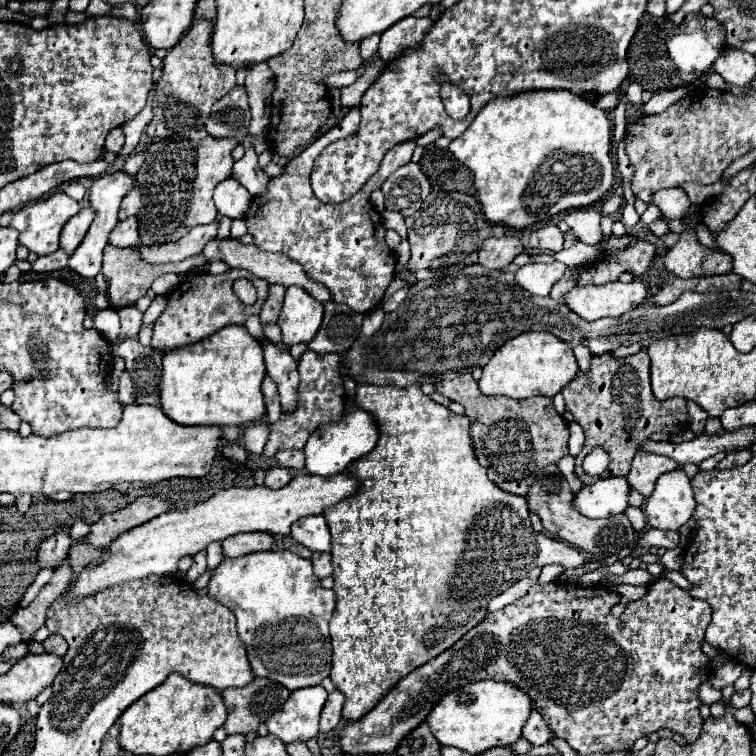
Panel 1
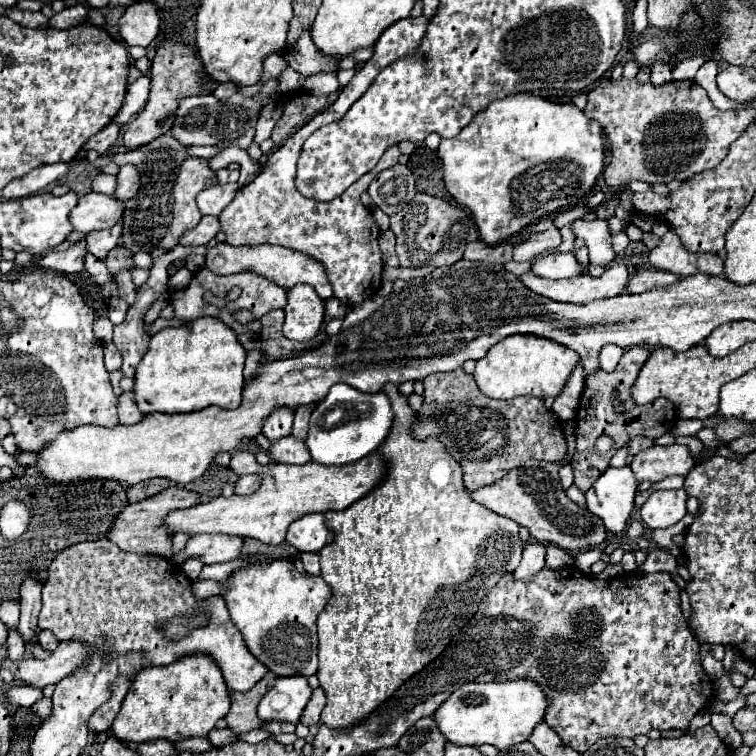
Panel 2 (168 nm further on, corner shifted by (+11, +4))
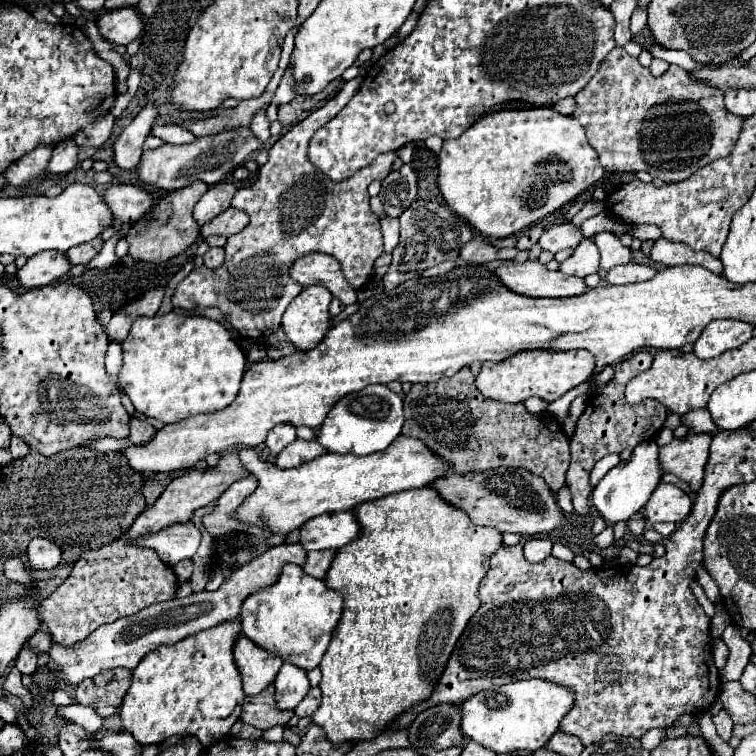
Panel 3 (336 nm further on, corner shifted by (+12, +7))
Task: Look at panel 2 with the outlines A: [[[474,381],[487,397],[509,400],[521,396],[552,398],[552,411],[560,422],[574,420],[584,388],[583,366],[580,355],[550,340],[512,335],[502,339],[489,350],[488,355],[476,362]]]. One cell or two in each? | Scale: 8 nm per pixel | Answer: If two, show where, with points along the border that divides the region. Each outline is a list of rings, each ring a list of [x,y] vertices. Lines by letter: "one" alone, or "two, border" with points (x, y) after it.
A: two, border (580, 365), (569, 376), (562, 391), (553, 399)

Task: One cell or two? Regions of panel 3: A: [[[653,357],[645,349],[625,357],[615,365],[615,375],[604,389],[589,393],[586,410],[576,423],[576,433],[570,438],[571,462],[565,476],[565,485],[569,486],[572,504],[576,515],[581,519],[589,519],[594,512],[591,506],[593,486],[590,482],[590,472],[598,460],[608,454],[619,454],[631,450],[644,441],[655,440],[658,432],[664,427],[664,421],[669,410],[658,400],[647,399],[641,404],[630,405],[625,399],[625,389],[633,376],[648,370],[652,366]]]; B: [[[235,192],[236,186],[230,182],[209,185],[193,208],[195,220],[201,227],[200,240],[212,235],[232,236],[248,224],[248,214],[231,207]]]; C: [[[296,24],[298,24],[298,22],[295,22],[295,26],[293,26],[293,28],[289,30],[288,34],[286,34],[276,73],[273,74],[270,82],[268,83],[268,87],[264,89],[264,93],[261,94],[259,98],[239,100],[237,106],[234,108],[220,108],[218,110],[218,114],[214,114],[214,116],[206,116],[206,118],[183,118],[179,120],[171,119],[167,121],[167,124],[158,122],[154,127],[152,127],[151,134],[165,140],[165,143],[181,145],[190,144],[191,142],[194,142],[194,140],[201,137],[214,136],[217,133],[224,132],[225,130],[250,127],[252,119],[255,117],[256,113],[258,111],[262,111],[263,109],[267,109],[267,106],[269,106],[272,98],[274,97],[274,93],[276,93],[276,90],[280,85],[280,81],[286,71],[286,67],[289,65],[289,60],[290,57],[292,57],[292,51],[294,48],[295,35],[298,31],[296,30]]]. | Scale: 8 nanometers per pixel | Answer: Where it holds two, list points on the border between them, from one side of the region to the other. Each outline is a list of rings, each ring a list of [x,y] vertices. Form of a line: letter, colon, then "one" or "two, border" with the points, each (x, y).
A: one
B: two, border (230, 207), (228, 206), (200, 226)
C: two, border (166, 124), (175, 124), (183, 127), (197, 138)

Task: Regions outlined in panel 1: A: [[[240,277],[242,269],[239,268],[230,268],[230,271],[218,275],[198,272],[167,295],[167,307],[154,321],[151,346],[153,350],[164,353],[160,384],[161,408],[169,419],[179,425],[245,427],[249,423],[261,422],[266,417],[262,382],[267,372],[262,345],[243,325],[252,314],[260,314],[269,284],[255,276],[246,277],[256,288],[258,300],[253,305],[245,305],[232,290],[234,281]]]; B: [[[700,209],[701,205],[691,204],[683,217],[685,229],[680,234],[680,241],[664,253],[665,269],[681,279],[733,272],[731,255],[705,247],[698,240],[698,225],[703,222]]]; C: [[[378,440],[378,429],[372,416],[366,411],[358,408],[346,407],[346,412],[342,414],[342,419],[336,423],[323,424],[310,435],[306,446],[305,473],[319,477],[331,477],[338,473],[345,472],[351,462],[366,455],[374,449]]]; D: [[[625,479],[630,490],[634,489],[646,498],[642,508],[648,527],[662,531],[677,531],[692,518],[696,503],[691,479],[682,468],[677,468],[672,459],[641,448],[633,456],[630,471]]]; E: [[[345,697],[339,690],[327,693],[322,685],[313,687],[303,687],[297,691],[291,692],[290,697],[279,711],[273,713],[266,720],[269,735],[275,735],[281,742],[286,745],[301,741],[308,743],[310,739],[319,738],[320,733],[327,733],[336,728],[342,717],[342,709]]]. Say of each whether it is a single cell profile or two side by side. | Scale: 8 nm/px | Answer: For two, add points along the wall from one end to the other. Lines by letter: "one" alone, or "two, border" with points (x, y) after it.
A: two, border (242, 326), (240, 324), (228, 324), (205, 338), (191, 344), (167, 350), (164, 353)
B: one
C: one
D: two, border (676, 468), (664, 472), (655, 481), (653, 489), (646, 498)
E: two, border (328, 694), (320, 711), (318, 721), (318, 730), (320, 732)

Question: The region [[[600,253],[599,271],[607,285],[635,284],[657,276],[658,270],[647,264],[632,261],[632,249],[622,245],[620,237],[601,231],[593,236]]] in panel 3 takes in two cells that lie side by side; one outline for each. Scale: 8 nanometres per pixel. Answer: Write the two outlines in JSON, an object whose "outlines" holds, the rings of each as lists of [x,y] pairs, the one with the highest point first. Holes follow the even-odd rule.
{"outlines":[[[[598,232],[593,236],[593,242],[600,253],[599,271],[602,274],[608,273],[619,264],[628,264],[633,260],[632,249],[622,245],[620,237],[615,236],[612,232]]],[[[630,261],[628,264],[619,264],[612,268],[608,273],[603,274],[603,280],[607,285],[635,284],[636,282],[645,282],[654,276],[657,276],[658,270],[647,264],[638,264]]]]}

